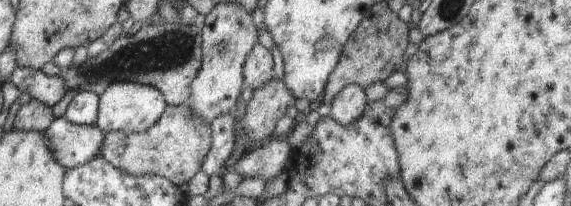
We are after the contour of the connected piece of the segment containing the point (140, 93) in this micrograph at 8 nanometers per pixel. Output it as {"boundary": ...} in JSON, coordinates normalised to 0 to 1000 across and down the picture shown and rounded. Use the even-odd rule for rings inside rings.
{"boundary":[[[205,393],[187,417],[173,466],[173,553],[168,607],[184,646],[215,636],[221,646],[249,646],[275,602],[284,568],[291,485],[275,427],[242,398]]]}

